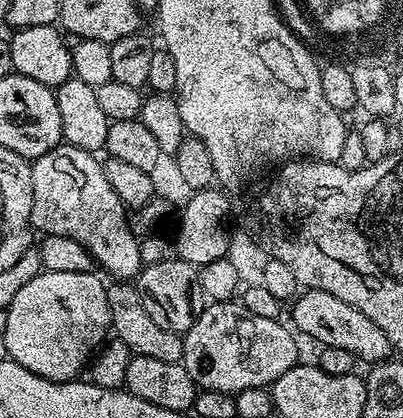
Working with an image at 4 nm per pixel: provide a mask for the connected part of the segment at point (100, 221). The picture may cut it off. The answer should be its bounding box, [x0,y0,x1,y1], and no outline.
[31,143,142,279]

